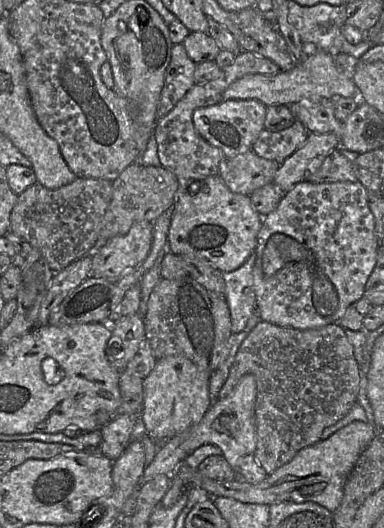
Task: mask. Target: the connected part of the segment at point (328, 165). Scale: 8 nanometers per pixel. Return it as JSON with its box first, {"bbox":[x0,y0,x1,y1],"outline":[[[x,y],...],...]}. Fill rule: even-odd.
{"bbox":[307,148,358,183],"outline":[[[339,148],[333,150],[319,169],[307,179],[316,183],[337,181],[358,181],[353,159],[343,154]]]}

